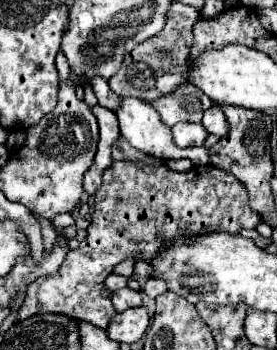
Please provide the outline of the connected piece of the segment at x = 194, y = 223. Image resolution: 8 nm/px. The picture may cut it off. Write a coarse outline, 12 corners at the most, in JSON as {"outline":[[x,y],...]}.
{"outline":[[113,162],[87,238],[29,284],[17,320],[61,312],[105,330],[103,280],[127,258],[257,228],[217,166]]}

